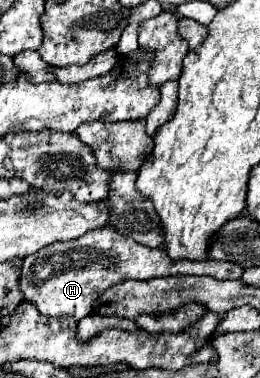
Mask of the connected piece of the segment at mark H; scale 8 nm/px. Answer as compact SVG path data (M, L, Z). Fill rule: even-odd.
M104 227L86 233L76 241L48 245L40 249L40 253L28 255L24 259L20 287L24 297L28 301L34 301L40 313L82 319L92 313L96 299L108 287L124 279L152 279L168 275L210 275L214 279L240 279L242 273L242 267L234 267L234 263L226 261L172 261L164 249L150 249L142 243L136 243L132 237L120 235L112 227Z

